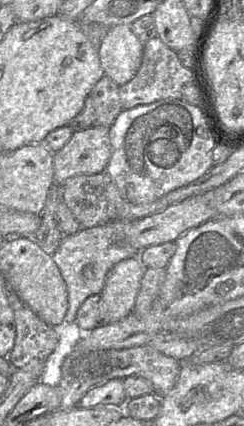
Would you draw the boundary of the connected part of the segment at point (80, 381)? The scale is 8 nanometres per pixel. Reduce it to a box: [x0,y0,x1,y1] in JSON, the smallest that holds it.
[58,344,180,410]

